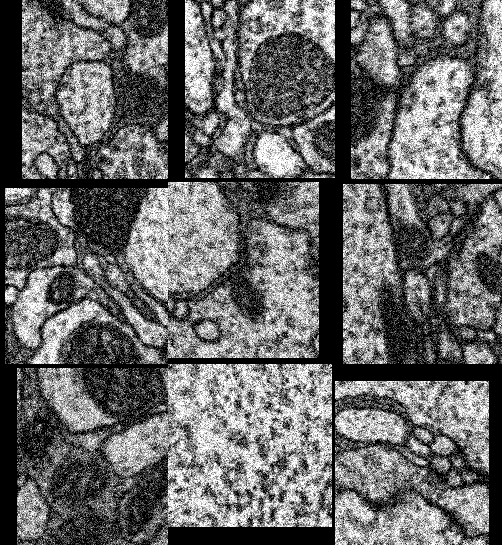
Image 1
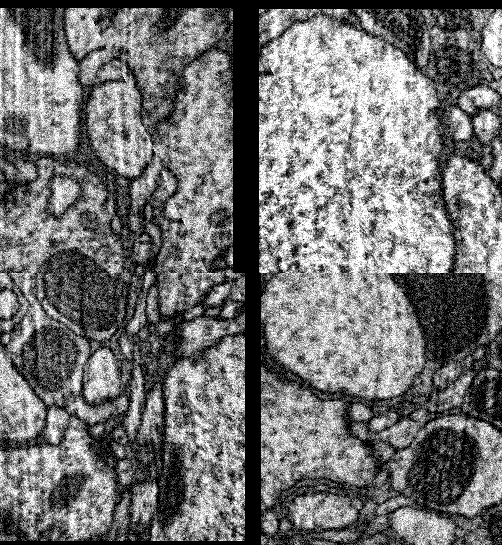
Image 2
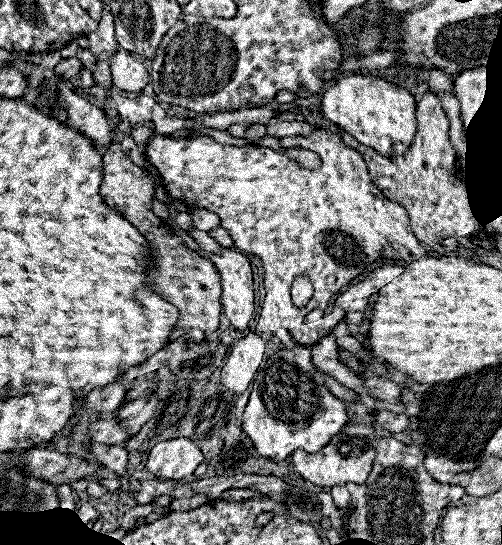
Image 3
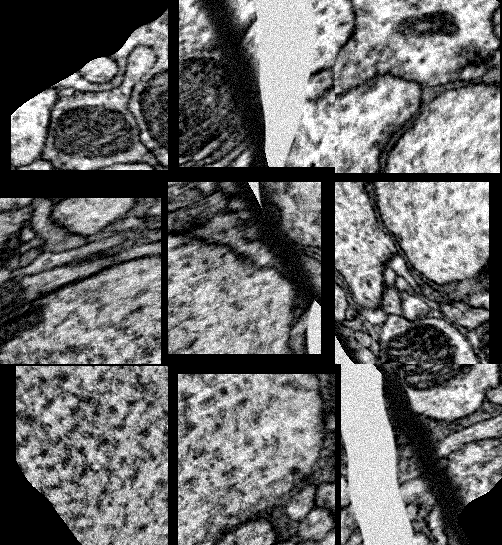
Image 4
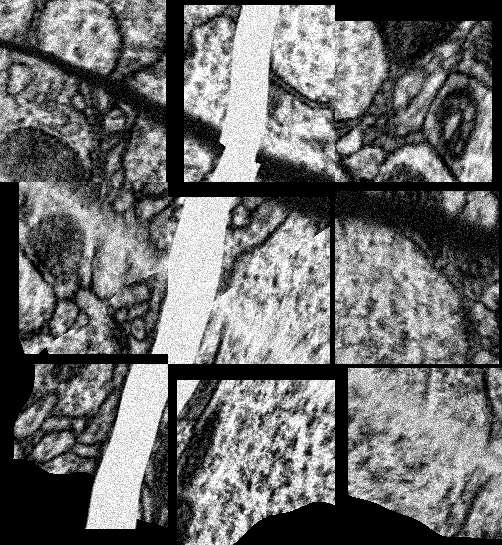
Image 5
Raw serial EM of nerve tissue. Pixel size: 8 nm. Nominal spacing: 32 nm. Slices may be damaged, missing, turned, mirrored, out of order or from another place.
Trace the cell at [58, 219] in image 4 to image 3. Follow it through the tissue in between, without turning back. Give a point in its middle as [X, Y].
[125, 72]

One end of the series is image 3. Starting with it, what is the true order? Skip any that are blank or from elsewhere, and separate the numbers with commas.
3, 1, 5, 2, 4

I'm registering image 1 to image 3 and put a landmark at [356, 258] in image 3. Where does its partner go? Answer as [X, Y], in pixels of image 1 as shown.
[239, 286]

